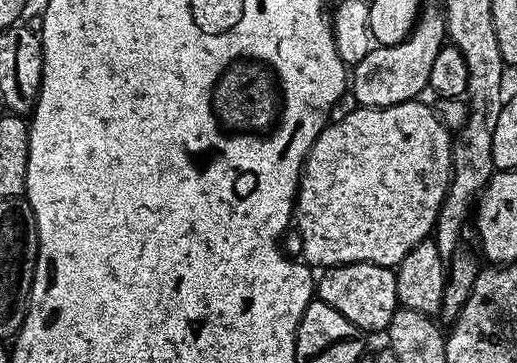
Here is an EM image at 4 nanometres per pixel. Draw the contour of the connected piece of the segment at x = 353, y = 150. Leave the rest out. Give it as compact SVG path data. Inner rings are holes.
M416 99L380 109L355 107L352 113L345 115L340 122L330 122L323 126L323 130L319 132L309 151L307 162L303 165L303 175L299 178L299 193L295 196L293 225L296 230L299 228L299 237L303 240L301 257L306 264L312 267L330 267L364 261L365 263L394 267L401 263L401 259L405 259L405 255L409 255L409 251L413 251L413 247L417 247L417 243L426 241L432 236L438 213L441 211L442 201L445 199L447 188L451 183L453 133L439 122L439 117L430 104L422 105L421 102L422 100Z

